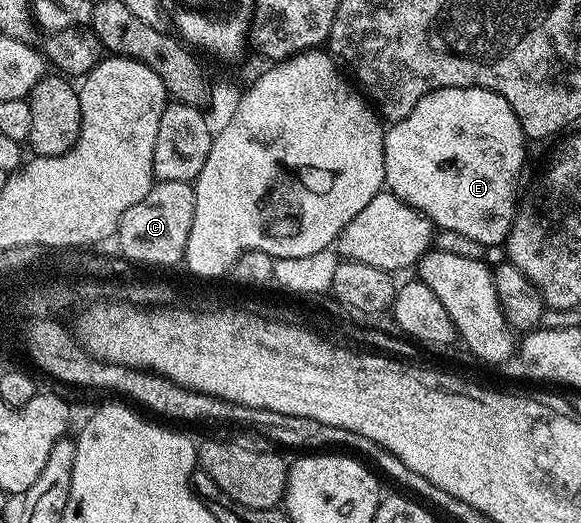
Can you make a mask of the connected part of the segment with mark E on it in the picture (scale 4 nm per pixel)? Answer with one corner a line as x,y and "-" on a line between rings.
447,87
426,93
406,117
384,132
384,181
387,190
422,212
441,231
462,233
486,249
505,242
518,210
516,186
524,171
524,130
506,97
481,87

